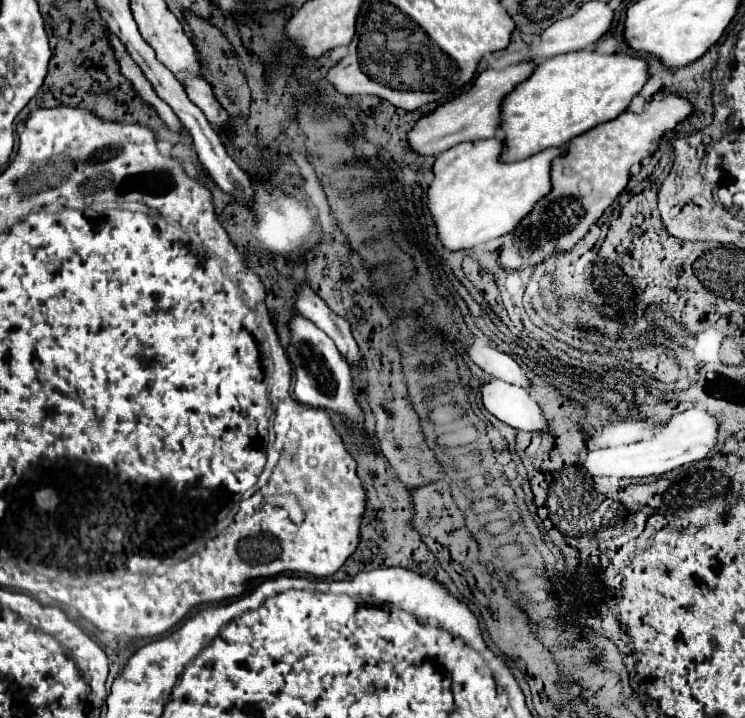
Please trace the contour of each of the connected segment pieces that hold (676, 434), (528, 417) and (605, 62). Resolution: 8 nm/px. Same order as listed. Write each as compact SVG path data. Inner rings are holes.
M692 407L684 413L672 415L668 421L664 421L662 427L654 433L650 439L642 439L636 443L612 447L612 449L600 449L580 455L580 465L586 469L590 477L650 477L650 475L662 475L666 471L672 471L684 463L700 461L708 455L708 451L714 447L716 441L716 429L718 421L710 417L704 409Z
M490 377L480 385L482 405L496 419L522 431L546 431L544 415L526 389Z
M574 51L544 59L528 81L522 81L504 97L500 109L500 129L504 131L500 161L520 161L550 147L564 147L572 137L616 119L646 81L646 61L634 55Z

